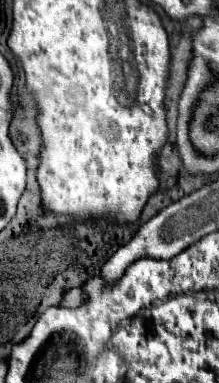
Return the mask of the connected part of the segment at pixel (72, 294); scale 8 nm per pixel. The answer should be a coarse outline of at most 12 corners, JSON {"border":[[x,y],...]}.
{"border":[[84,284],[66,290],[60,306],[78,308],[88,300]]}

